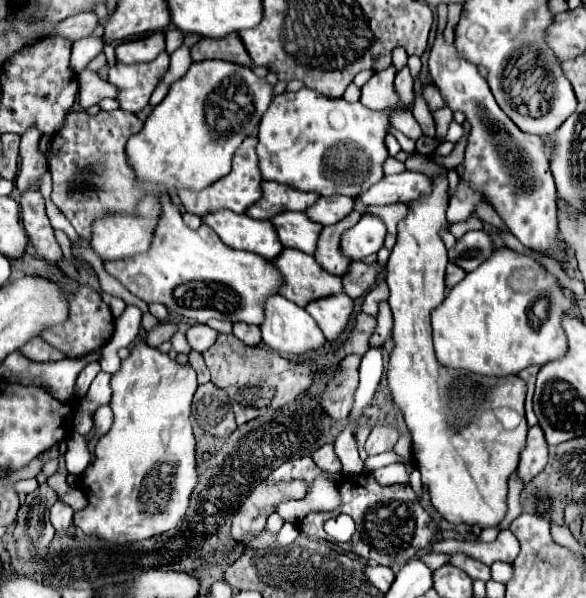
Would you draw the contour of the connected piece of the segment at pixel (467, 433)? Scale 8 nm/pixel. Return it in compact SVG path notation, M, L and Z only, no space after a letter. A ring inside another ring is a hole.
M435 175L431 177L431 193L429 195L421 195L419 199L407 203L409 211L407 211L407 217L399 223L397 227L397 243L391 251L391 257L389 257L389 263L387 263L387 275L385 275L385 281L389 285L389 305L391 305L391 311L393 311L393 339L395 339L395 349L391 353L391 359L389 359L389 365L387 365L387 383L389 383L389 389L393 393L393 401L395 405L403 411L403 417L405 417L405 423L407 427L411 429L413 433L413 459L417 463L417 469L421 471L421 481L423 481L423 487L427 485L427 491L431 495L431 503L433 507L437 509L437 513L447 519L449 523L453 525L459 525L459 523L467 523L467 525L475 525L479 523L481 527L497 527L499 521L505 517L505 511L507 511L507 483L509 483L509 477L511 473L517 469L517 463L519 463L519 455L525 447L525 437L527 437L527 421L525 421L525 411L523 411L523 403L525 403L525 381L519 379L517 375L513 377L505 377L505 379L495 379L495 377L481 377L481 375L473 375L473 373L467 373L467 377L463 377L461 371L453 371L453 369L447 369L447 367L439 367L437 359L435 359L435 351L433 351L433 341L431 341L431 311L445 299L445 269L447 269L447 249L443 245L443 239L441 239L441 233L443 231L449 231L449 223L447 223L447 217L445 217L445 211L447 211L447 201L449 201L449 183L447 183L447 177L445 175ZM507 407L507 409L513 409L521 415L521 423L513 429L505 429L503 423L501 423L501 417L499 417L499 411Z

